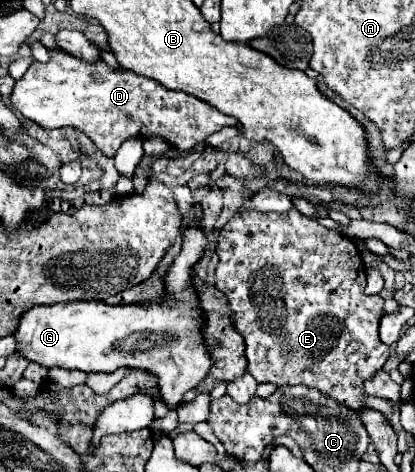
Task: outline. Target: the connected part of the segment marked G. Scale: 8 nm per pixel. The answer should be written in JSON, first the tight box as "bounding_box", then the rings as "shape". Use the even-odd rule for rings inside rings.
{"bounding_box":[16,221,212,409],"shape":[[[192,221],[184,235],[182,235],[182,249],[172,261],[164,277],[164,291],[166,297],[162,301],[148,301],[136,305],[106,305],[102,301],[74,301],[64,305],[50,305],[50,307],[32,307],[20,319],[20,331],[16,331],[16,353],[24,353],[34,363],[44,367],[62,367],[62,369],[78,369],[84,373],[112,373],[120,367],[144,369],[158,377],[160,401],[170,407],[178,409],[184,403],[184,393],[196,389],[206,377],[208,369],[212,367],[212,357],[206,349],[202,325],[204,325],[204,309],[200,305],[198,293],[192,283],[194,265],[202,259],[204,249],[208,245],[206,235],[202,233],[200,221]]]}

